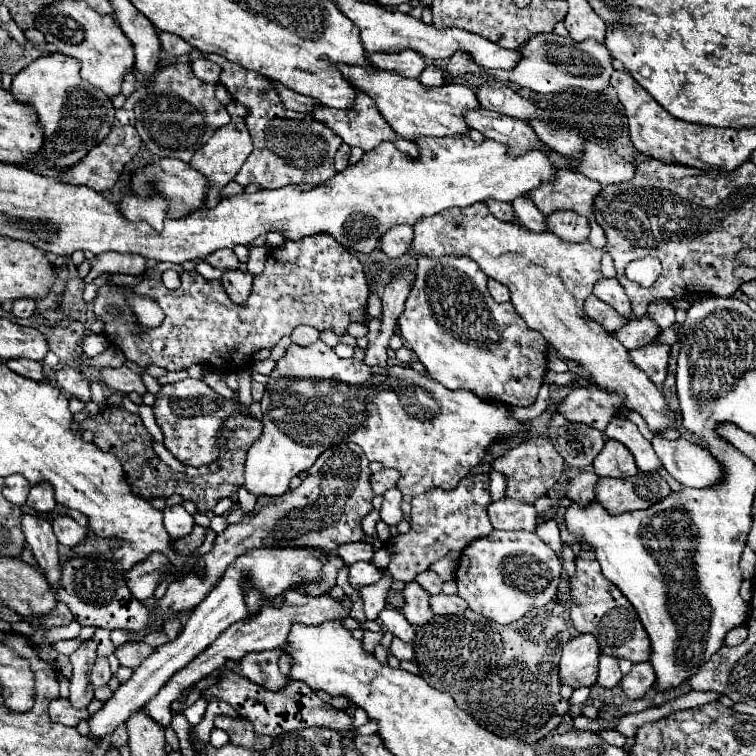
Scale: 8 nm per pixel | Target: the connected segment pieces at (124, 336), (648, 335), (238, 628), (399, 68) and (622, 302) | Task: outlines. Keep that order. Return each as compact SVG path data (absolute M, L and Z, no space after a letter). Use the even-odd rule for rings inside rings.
M328 235L286 241L282 249L272 249L264 271L254 277L254 287L244 309L228 301L220 281L208 281L196 271L182 271L182 285L176 291L166 289L162 283L162 271L168 267L178 271L178 265L158 263L144 273L138 285L102 285L94 299L94 313L104 321L108 341L120 347L126 359L140 367L158 365L168 371L182 371L194 363L200 363L222 373L234 373L240 367L250 365L258 349L274 347L298 325L310 325L318 331L330 329L344 335L350 325L350 313L364 309L368 301L368 279L362 263ZM126 293L152 297L166 313L162 325L140 333L124 301ZM112 307L118 311L116 315L110 315Z
M644 315L642 319L630 319L630 323L624 325L620 333L616 333L616 339L630 351L654 343L658 335L660 335L660 327L656 325L656 321Z
M294 589L278 595L272 599L272 605L264 607L258 615L250 617L250 619L244 619L244 621L238 621L234 625L230 625L226 631L222 631L218 635L218 639L208 645L194 661L190 661L184 669L176 671L168 683L158 691L156 697L152 697L148 703L144 703L140 707L140 711L154 719L160 727L166 727L170 725L170 719L172 719L172 705L176 701L182 701L182 695L194 687L200 679L208 677L210 673L214 673L216 669L224 667L226 661L240 661L246 653L260 653L260 651L268 651L268 649L278 649L284 645L288 633L290 633L290 625L292 623L304 623L304 625L322 625L324 621L332 621L332 619L346 619L350 615L350 609L352 609L352 599L348 595L342 597L342 601L338 599L332 599L330 595L318 595L318 597L312 597L312 595L306 595L306 593L298 593Z
M400 51L400 53L372 53L368 57L372 65L382 71L394 71L402 77L420 77L426 63L416 51Z
M600 279L594 287L594 295L604 303L612 305L624 319L630 319L630 313L632 313L630 301L616 279Z

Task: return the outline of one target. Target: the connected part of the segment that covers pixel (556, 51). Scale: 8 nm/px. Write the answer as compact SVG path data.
M540 33L528 41L524 49L518 49L522 53L520 65L510 71L494 73L500 81L512 81L522 87L528 87L536 93L556 93L564 91L568 87L580 87L588 91L604 91L610 83L610 75L614 71L612 67L612 55L606 49L604 43L598 41L582 41L576 43L570 37L560 37L556 33Z

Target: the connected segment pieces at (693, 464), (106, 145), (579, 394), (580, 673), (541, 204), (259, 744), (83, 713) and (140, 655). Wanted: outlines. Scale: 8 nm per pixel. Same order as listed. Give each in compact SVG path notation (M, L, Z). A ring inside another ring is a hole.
M656 435L652 447L664 469L684 487L710 487L722 477L722 465L700 445L694 443L672 443Z
M130 125L128 127L112 127L112 131L106 135L104 141L100 141L94 149L90 149L90 153L86 153L86 157L82 157L76 165L72 165L72 169L66 169L60 175L60 181L70 183L70 185L84 185L94 191L112 189L116 185L116 181L120 179L122 169L138 153L138 149L140 149L140 135L136 133L134 127L130 127Z
M588 379L588 389L578 387L568 393L568 397L558 405L558 413L572 423L586 423L604 431L616 411L622 407L622 397L600 389L592 379Z
M584 633L570 639L560 657L560 683L578 687L592 687L598 677L600 647L594 635Z
M560 169L554 173L552 181L528 193L528 199L542 211L542 215L552 215L554 211L574 211L584 217L592 217L592 201L600 193L602 185L598 181L584 179L582 173L570 169Z
M222 717L224 721L218 725L224 725L222 729L230 735L230 741L236 745L244 745L244 747L252 747L258 751L264 751L272 745L272 737L260 737L254 733L252 723L246 719L230 719L230 717Z
M60 697L60 699L54 699L50 703L50 717L56 723L76 727L80 721L88 721L90 713L88 713L88 709L74 709L68 699Z
M140 643L140 645L122 645L116 649L116 657L120 661L122 667L128 667L128 669L136 669L148 655L154 653L154 647L146 645L146 643Z

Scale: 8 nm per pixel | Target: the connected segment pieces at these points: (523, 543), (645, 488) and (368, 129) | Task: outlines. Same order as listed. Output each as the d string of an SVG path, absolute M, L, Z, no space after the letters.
M492 531L484 539L472 541L460 559L456 571L458 595L468 607L496 623L518 621L534 607L544 607L556 599L562 563L558 555L542 543L534 531Z
M636 473L626 479L600 479L594 495L610 515L620 515L652 507L670 495L670 485L660 473Z
M358 93L354 107L350 111L340 111L340 109L328 109L328 107L318 107L314 111L316 119L320 119L324 125L328 125L344 143L348 143L350 147L360 147L362 151L372 151L376 149L382 141L392 143L400 153L404 153L408 159L416 159L418 157L418 147L412 141L404 141L402 137L396 137L396 133L392 133L392 127L384 121L384 117L380 115L380 111L376 109L376 103L372 101L372 97L368 97L366 93Z

